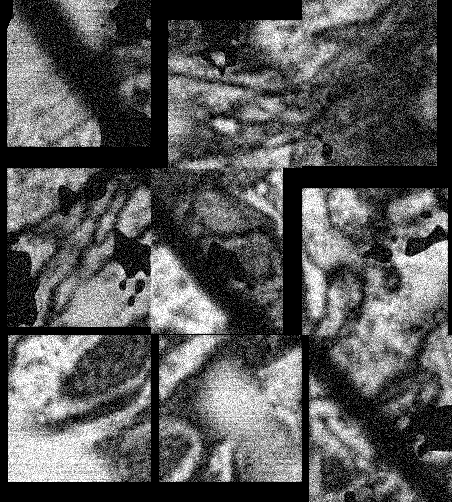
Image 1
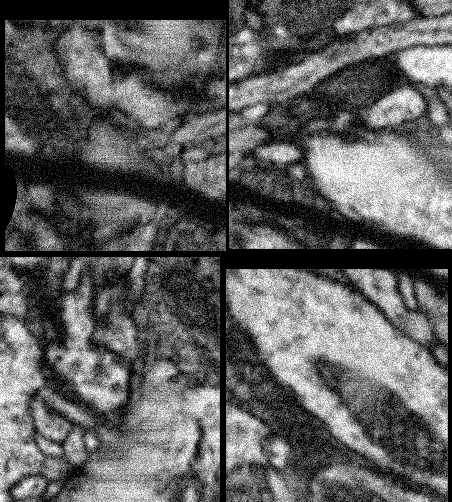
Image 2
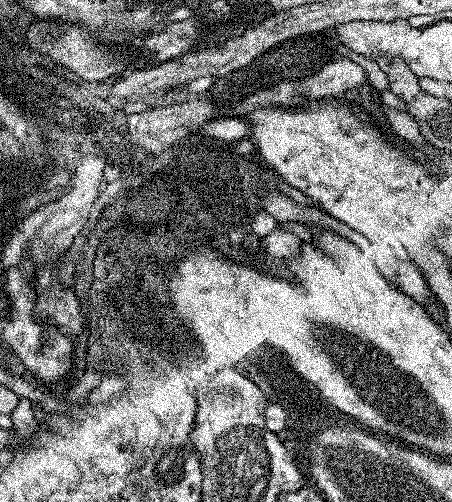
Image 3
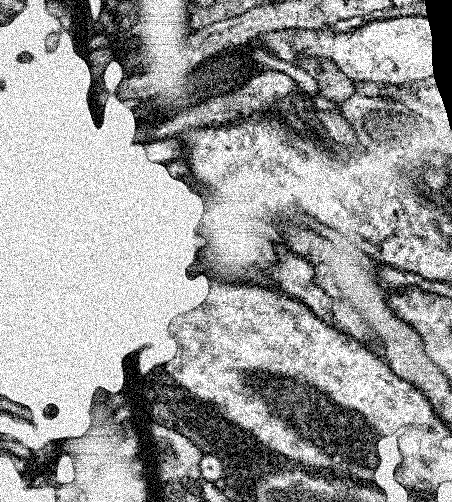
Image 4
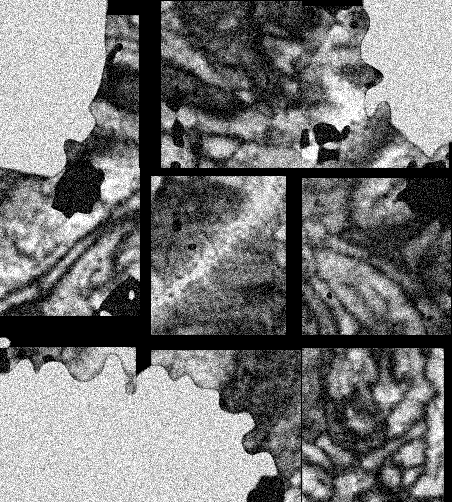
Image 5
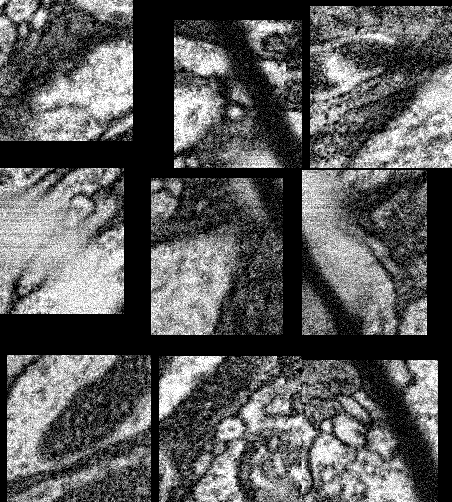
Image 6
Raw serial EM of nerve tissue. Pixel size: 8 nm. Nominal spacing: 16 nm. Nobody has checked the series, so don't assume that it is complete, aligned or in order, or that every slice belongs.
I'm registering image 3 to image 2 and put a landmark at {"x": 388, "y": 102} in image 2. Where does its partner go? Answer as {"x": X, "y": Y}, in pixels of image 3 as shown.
{"x": 329, "y": 72}

